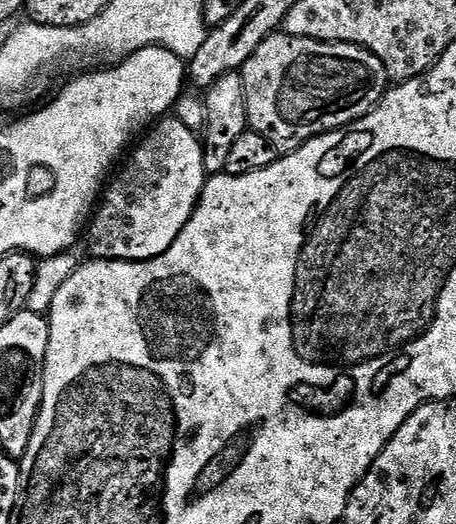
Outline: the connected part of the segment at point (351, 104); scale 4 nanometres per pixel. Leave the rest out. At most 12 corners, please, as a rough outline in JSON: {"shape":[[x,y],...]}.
{"shape":[[272,33],[239,72],[281,155],[387,92],[357,45]]}

